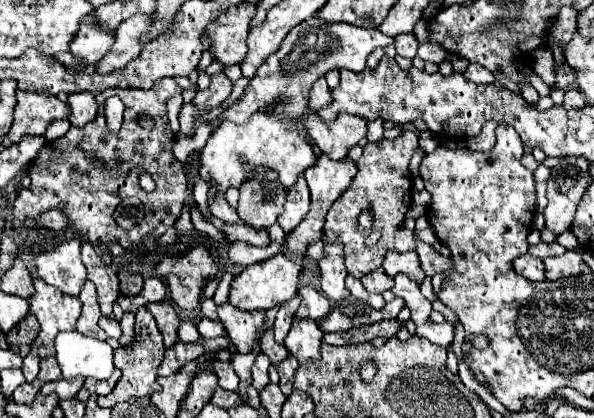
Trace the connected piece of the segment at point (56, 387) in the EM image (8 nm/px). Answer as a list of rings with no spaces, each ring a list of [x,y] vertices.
[[[78,377],[78,379],[72,379],[72,381],[66,381],[66,379],[60,379],[60,381],[52,381],[52,383],[46,383],[42,387],[42,395],[50,395],[50,393],[56,393],[60,399],[74,399],[78,395],[78,391],[82,389],[84,385],[84,379]]]

